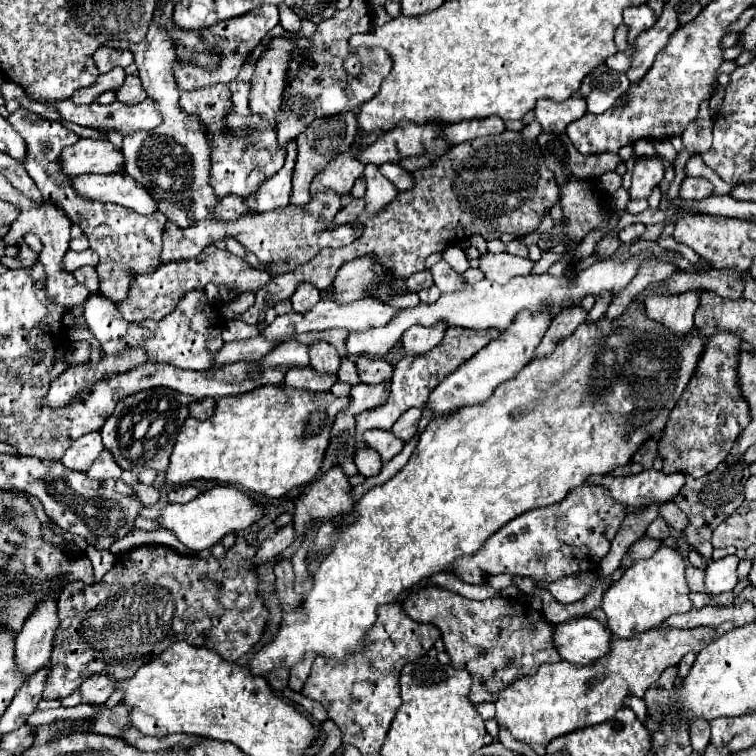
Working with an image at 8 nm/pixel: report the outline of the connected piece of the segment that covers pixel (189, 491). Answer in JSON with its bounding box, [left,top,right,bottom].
[168,485,200,503]

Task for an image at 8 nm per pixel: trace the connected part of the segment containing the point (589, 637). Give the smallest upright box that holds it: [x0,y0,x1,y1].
[554,617,610,665]

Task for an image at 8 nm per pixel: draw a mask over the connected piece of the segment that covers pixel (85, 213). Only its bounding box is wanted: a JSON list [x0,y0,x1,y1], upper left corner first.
[8,107,166,303]

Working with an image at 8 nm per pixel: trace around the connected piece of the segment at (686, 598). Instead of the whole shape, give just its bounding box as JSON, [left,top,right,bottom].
[602,547,692,639]

